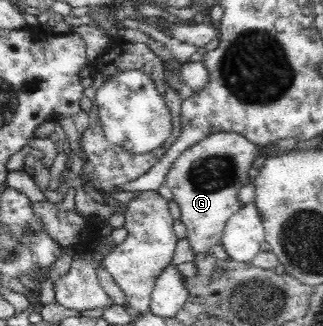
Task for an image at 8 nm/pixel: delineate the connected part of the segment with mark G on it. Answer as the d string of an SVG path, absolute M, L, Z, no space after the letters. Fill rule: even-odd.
M216 132L183 150L177 160L173 162L173 166L169 168L169 172L165 176L165 184L174 194L174 200L181 212L180 220L186 226L186 238L189 240L192 250L195 250L195 254L208 254L213 246L220 243L226 222L240 209L239 199L237 199L239 188L253 180L254 170L251 168L251 162L259 154L265 153L245 136L236 132Z

